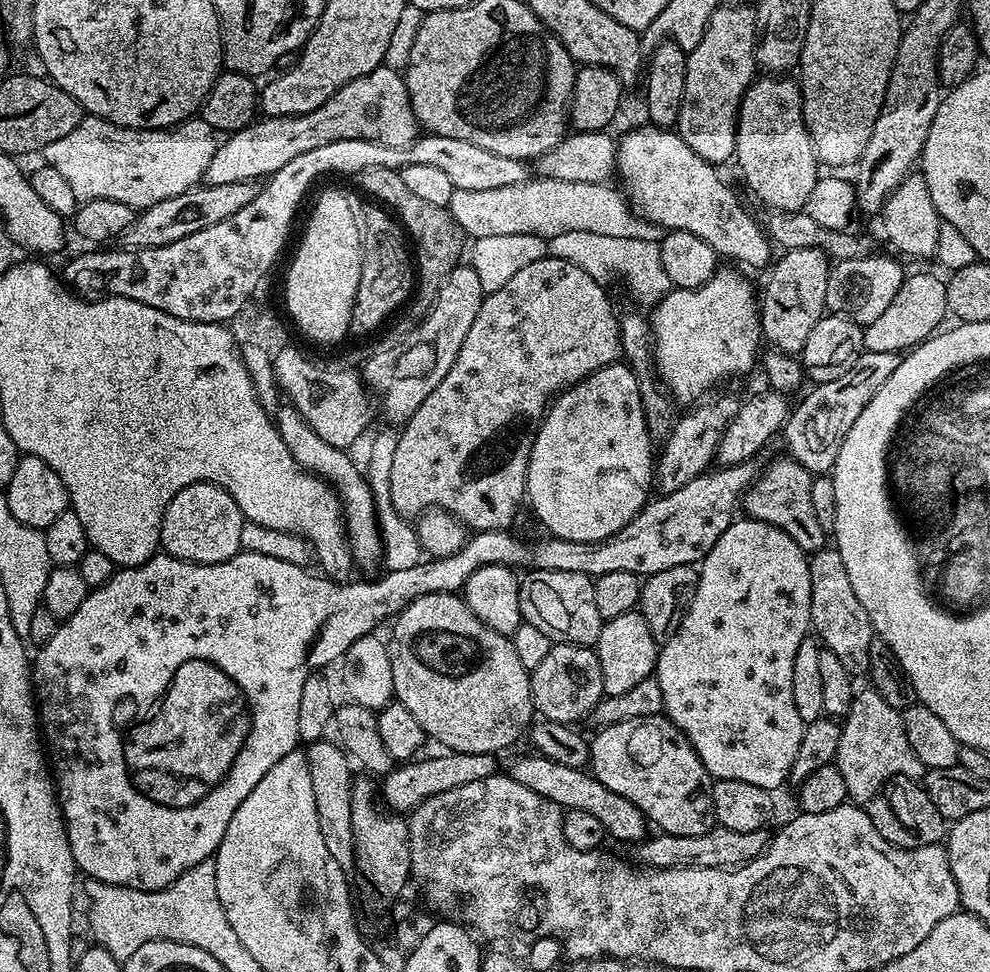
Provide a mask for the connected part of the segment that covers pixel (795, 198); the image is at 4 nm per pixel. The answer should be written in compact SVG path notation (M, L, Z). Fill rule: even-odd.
M764 74L752 81L752 85L746 90L746 94L740 103L740 113L736 116L736 154L734 164L740 167L740 176L744 179L744 184L761 200L765 205L765 209L773 212L799 212L807 209L808 199L810 198L810 190L814 190L817 180L822 175L822 165L816 159L816 151L814 150L814 142L810 138L810 130L806 130L806 122L802 114L802 98L800 97L800 86L795 79L789 78L784 74Z

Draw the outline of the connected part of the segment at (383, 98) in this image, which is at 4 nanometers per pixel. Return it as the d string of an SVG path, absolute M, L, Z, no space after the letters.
M381 66L370 70L370 74L362 74L362 78L354 78L354 82L346 82L334 98L326 98L326 102L322 102L318 110L310 110L310 114L264 116L242 130L225 135L217 143L210 166L206 166L203 183L226 186L226 182L256 182L273 176L293 158L330 142L342 142L342 138L366 138L381 140L386 146L406 146L414 142L417 135L414 106L410 106L403 75L395 68Z

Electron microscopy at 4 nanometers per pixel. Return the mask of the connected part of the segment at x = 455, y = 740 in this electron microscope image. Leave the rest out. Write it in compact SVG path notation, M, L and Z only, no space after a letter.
M455 592L448 593L428 593L420 598L414 598L399 615L392 621L392 637L387 637L387 655L390 666L393 670L393 690L395 699L402 706L406 706L406 710L410 710L410 714L414 714L414 718L418 718L418 722L422 725L425 737L437 740L440 744L445 744L447 751L451 752L469 752L470 754L486 754L503 753L503 748L508 748L520 735L529 731L530 725L534 720L534 709L532 706L532 677L530 670L526 666L522 666L522 662L518 659L518 654L514 651L511 639L509 637L498 634L498 630L490 630L490 626L486 626L486 622L482 622L474 614L474 610L470 610L470 606L466 606L463 595Z

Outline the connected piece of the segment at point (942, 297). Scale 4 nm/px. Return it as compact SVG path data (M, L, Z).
M916 272L905 275L902 286L898 286L898 294L886 306L886 311L874 322L863 325L864 350L866 352L887 352L907 353L924 343L930 336L936 335L944 316L949 315L948 303L946 302L946 283L939 280L932 272Z

